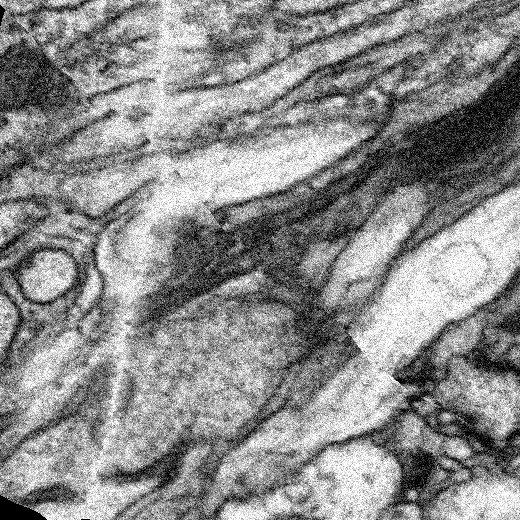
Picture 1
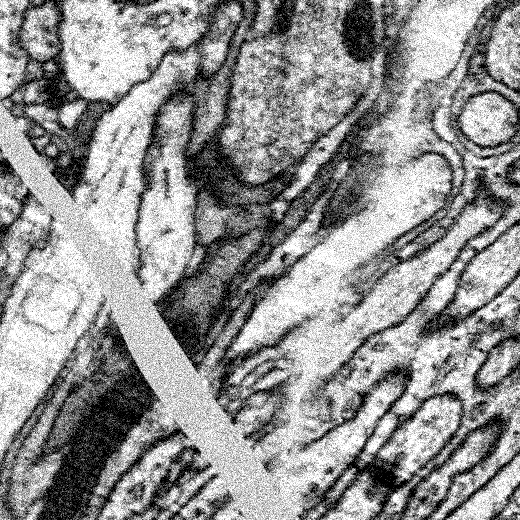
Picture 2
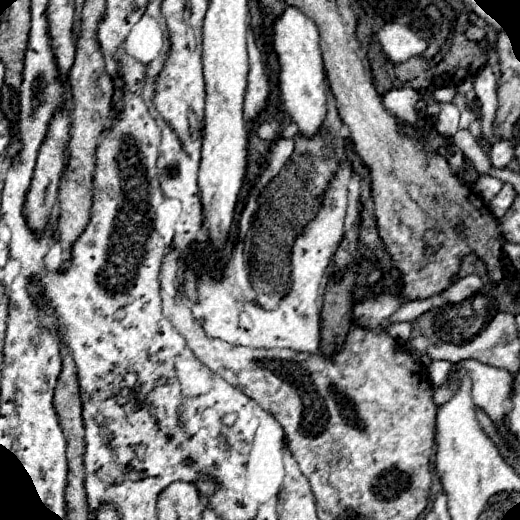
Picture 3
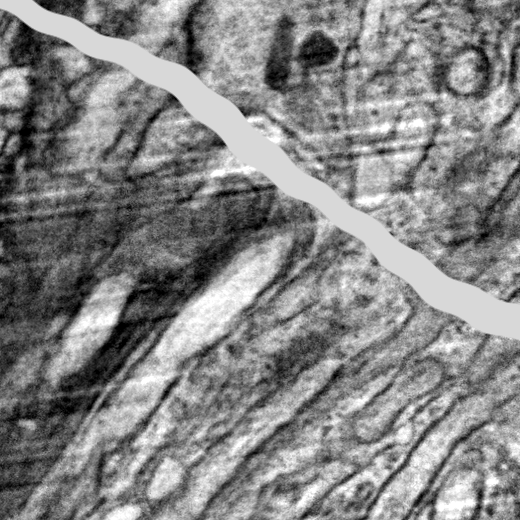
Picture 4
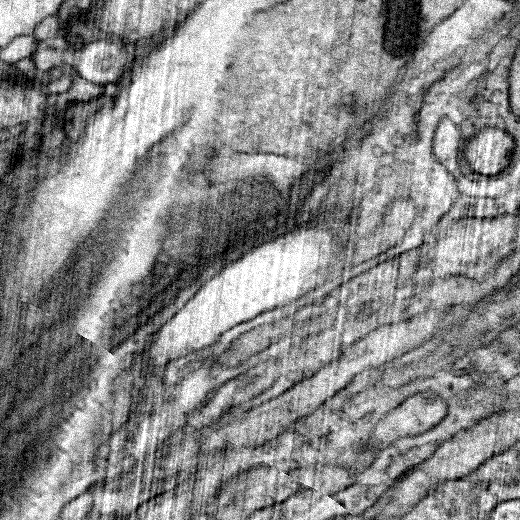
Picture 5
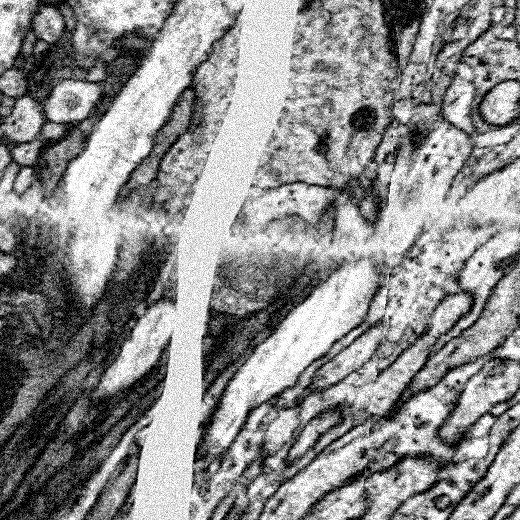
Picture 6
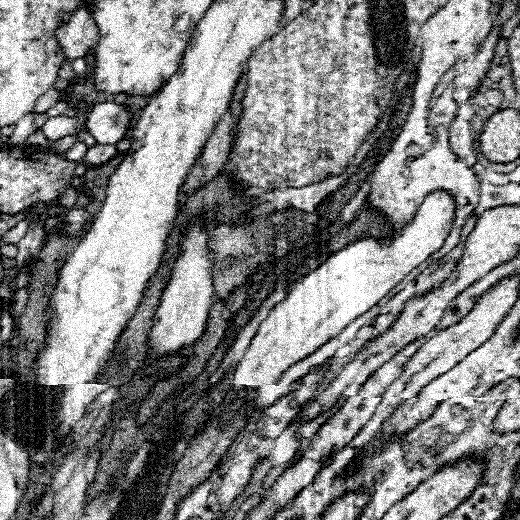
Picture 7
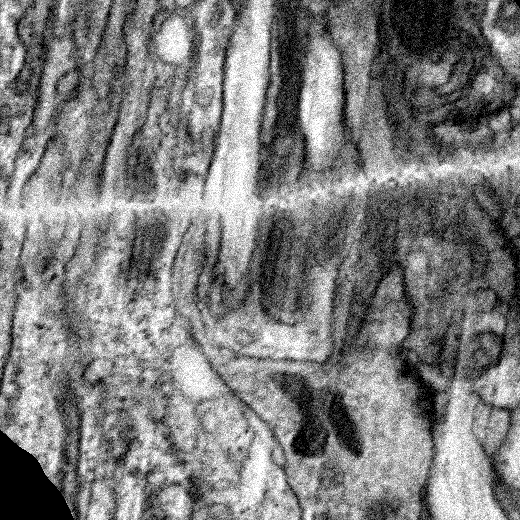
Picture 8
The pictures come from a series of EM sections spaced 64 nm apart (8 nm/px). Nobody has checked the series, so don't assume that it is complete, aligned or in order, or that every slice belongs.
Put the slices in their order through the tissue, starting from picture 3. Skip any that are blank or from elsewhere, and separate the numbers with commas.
3, 8, 4, 6, 5, 7, 1, 2

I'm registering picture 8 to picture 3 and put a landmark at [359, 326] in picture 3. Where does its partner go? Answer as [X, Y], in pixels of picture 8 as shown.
[367, 348]

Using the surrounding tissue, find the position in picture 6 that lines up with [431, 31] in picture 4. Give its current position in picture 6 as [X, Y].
[476, 66]

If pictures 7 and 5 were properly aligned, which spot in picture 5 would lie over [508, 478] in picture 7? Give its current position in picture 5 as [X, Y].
[392, 476]

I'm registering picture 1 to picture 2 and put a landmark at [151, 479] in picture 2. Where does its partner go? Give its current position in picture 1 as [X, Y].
[438, 68]

